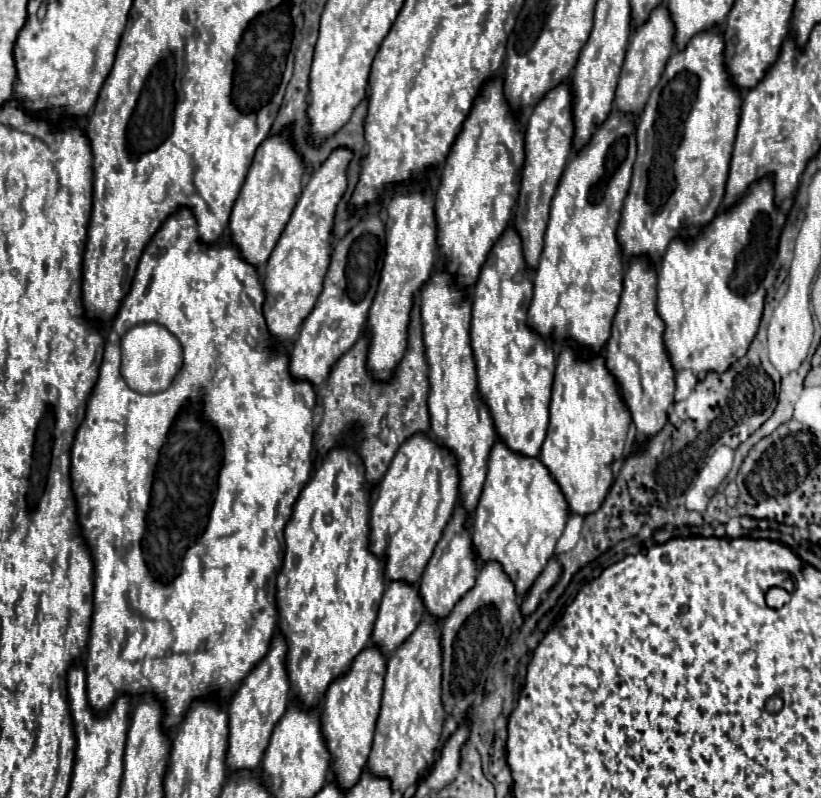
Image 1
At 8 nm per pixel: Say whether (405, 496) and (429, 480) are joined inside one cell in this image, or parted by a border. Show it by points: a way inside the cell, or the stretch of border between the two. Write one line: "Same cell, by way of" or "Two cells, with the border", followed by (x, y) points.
Same cell, by way of (410, 484), (430, 482)

